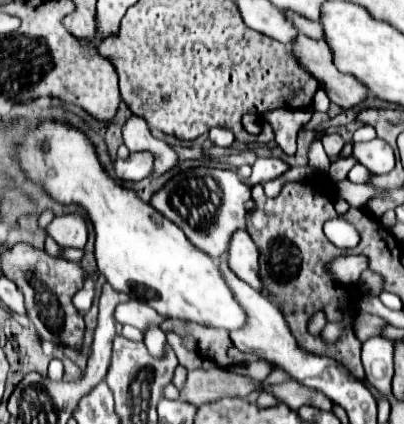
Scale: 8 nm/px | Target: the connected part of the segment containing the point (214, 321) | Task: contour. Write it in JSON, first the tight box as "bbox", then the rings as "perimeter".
{"bbox":[19,123,245,331],"perimeter":[[[41,123],[37,131],[31,131],[25,135],[21,147],[19,147],[19,159],[23,169],[27,171],[27,177],[41,183],[43,189],[59,203],[77,203],[85,213],[89,215],[93,227],[95,227],[95,259],[99,265],[99,271],[107,277],[107,283],[115,291],[123,291],[129,297],[135,297],[149,307],[153,307],[163,317],[181,317],[187,321],[195,321],[199,325],[207,327],[219,327],[227,331],[235,331],[245,327],[245,311],[233,299],[233,291],[229,291],[229,285],[225,283],[225,277],[221,275],[217,259],[209,257],[201,249],[197,249],[183,231],[177,229],[169,219],[165,219],[161,213],[157,213],[151,205],[137,199],[135,191],[121,187],[115,183],[99,165],[97,155],[89,139],[63,123]]]}

